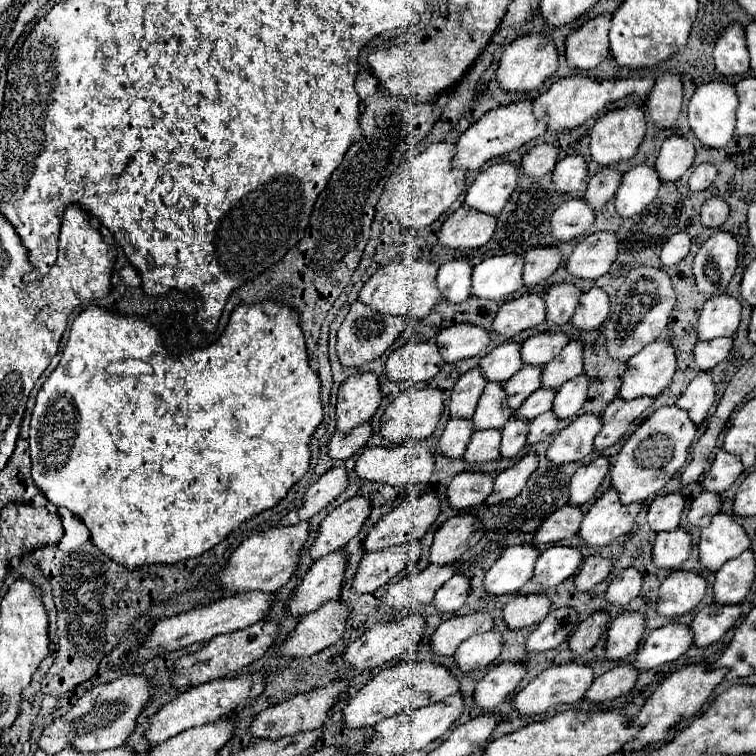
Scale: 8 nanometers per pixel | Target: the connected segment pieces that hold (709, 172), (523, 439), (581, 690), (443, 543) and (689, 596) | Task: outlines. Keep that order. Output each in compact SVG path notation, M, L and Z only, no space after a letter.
M701 163L701 165L697 165L697 167L693 169L691 177L689 177L689 191L691 191L691 193L705 191L707 187L711 187L715 175L717 175L715 165L711 165L711 163Z
M511 417L501 431L501 459L517 457L527 443L527 433L529 433L529 423Z
M565 663L565 665L553 665L539 673L525 689L521 689L513 699L513 711L519 713L521 717L531 717L531 715L541 715L547 713L549 709L557 709L563 705L575 705L579 699L583 699L585 691L593 683L593 671L587 665L579 663Z
M459 515L445 521L433 537L429 563L445 565L455 561L461 553L473 547L483 535L483 527L471 515Z
M671 571L659 587L657 613L667 619L679 619L693 611L705 597L705 579L695 571Z

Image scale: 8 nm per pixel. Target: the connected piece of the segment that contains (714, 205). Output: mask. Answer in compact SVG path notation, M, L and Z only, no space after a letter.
M709 199L703 203L701 223L703 223L703 227L719 229L727 221L727 215L729 215L729 207L723 199Z

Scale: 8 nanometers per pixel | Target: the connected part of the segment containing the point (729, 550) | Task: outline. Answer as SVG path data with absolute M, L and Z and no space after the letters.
M719 513L711 519L711 525L701 531L699 563L709 571L717 571L725 561L749 549L749 545L751 539L745 535L743 527L733 517Z

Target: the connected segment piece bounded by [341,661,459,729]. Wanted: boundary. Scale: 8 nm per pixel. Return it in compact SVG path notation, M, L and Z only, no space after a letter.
M405 661L395 667L379 671L369 683L361 687L353 697L347 697L343 713L343 727L347 729L359 729L379 723L381 719L387 719L403 709L419 709L433 703L443 701L445 697L459 691L459 681L451 677L449 669L443 665L437 665L433 661Z

